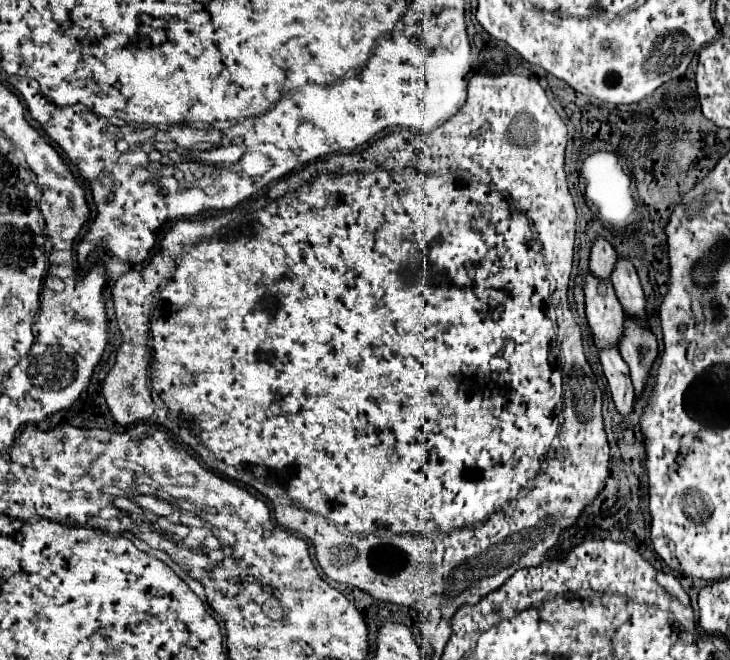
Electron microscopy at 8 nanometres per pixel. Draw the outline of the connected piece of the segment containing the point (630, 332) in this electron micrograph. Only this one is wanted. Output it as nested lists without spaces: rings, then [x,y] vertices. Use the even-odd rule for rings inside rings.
[[[626,319],[624,339],[620,341],[620,355],[630,367],[630,379],[638,399],[646,387],[650,369],[658,357],[658,343],[654,333],[644,331],[644,327],[632,323],[632,319]]]

